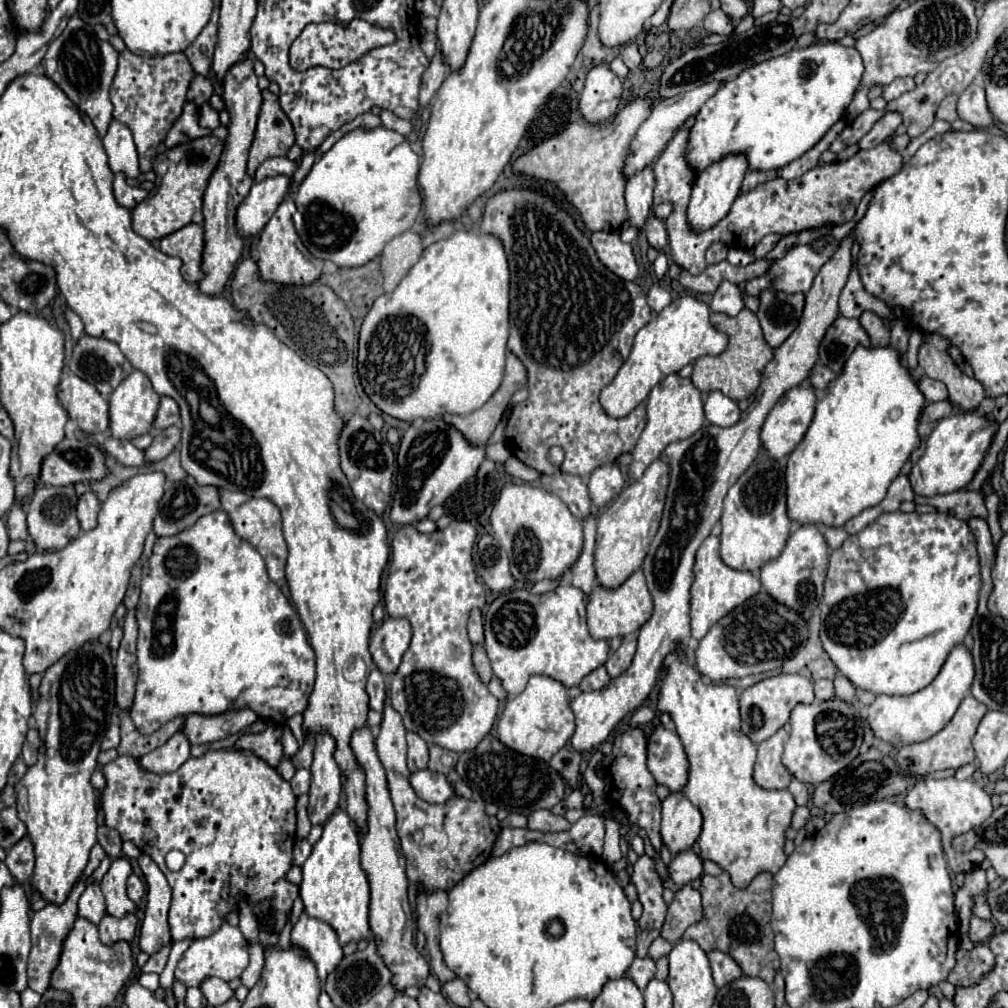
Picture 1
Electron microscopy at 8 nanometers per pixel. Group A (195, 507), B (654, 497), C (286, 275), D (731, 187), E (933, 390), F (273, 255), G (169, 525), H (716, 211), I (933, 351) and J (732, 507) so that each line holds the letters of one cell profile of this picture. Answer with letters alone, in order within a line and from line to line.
A G
B
C F
D H
E
I
J

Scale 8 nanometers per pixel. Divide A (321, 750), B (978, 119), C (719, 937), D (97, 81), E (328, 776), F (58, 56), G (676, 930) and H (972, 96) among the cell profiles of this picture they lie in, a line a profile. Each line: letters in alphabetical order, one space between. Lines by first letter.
A E
B H
C
D F
G

